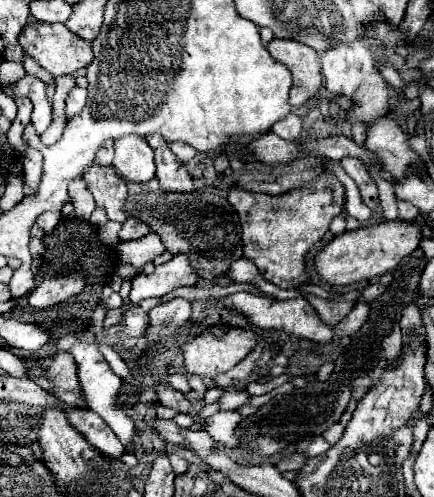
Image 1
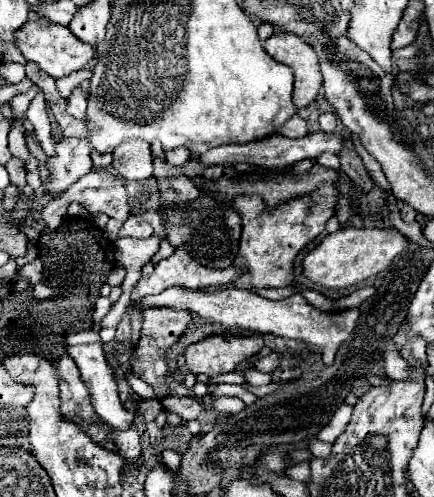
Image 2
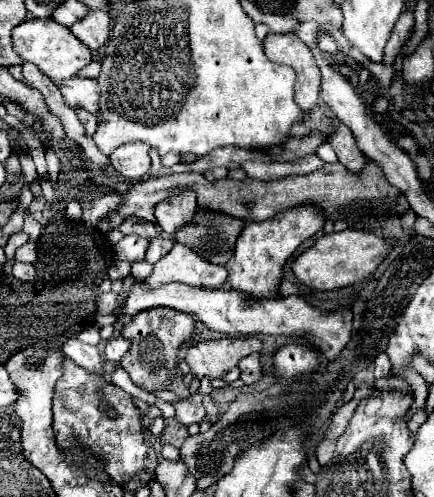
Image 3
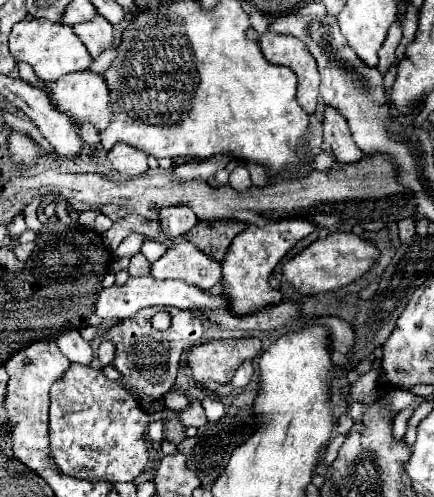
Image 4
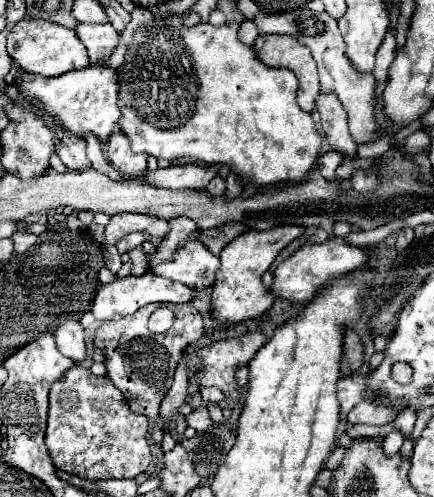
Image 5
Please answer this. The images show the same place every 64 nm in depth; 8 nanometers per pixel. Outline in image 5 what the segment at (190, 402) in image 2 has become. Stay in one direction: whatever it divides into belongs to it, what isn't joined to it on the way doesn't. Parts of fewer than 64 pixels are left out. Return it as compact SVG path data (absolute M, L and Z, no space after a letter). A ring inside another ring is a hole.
M194 408L192 414L186 416L186 424L192 426L196 432L204 432L212 424L212 420L210 420L206 408Z

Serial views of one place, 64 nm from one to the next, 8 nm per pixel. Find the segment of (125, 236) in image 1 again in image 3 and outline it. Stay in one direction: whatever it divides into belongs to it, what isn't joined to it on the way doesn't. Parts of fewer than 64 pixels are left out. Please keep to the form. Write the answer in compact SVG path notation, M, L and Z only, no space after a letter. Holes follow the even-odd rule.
M132 216L132 218L126 218L116 230L110 230L108 238L110 238L110 244L115 245L120 238L132 234L151 240L156 236L157 231L153 223Z

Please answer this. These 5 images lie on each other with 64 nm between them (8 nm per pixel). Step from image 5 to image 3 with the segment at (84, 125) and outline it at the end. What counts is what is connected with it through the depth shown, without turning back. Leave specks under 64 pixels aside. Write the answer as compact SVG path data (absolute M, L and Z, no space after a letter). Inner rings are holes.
M68 78L68 80L62 80L58 84L66 104L70 108L76 108L76 106L84 106L88 112L96 114L98 110L98 100L100 100L100 88L96 84L96 80L88 80L88 78Z

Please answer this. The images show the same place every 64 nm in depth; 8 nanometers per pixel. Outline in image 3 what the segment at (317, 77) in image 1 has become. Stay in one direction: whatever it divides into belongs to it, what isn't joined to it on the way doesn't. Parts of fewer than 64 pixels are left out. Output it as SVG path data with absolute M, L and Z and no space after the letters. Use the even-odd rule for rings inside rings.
M268 34L262 44L270 60L294 68L300 82L295 83L294 100L302 110L312 110L320 94L320 70L316 68L312 50L296 34Z

